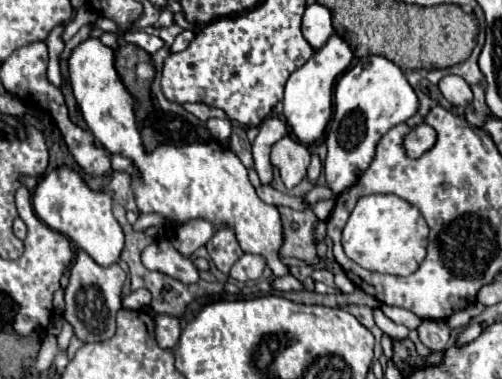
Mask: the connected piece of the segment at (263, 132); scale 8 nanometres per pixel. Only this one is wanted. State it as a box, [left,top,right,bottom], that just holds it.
[253,118,287,184]

